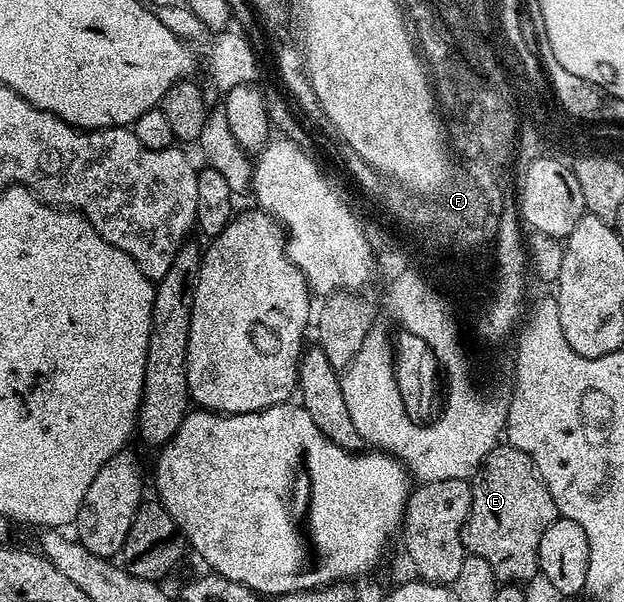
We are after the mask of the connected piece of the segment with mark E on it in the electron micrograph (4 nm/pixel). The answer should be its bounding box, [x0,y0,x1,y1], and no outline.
[462,443,559,583]

